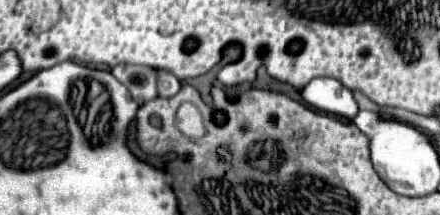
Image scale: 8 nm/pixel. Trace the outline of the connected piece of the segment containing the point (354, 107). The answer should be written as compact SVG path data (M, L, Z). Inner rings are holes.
M312 79L302 89L302 99L318 111L334 113L346 119L354 119L358 113L358 103L354 101L352 91L336 79Z

